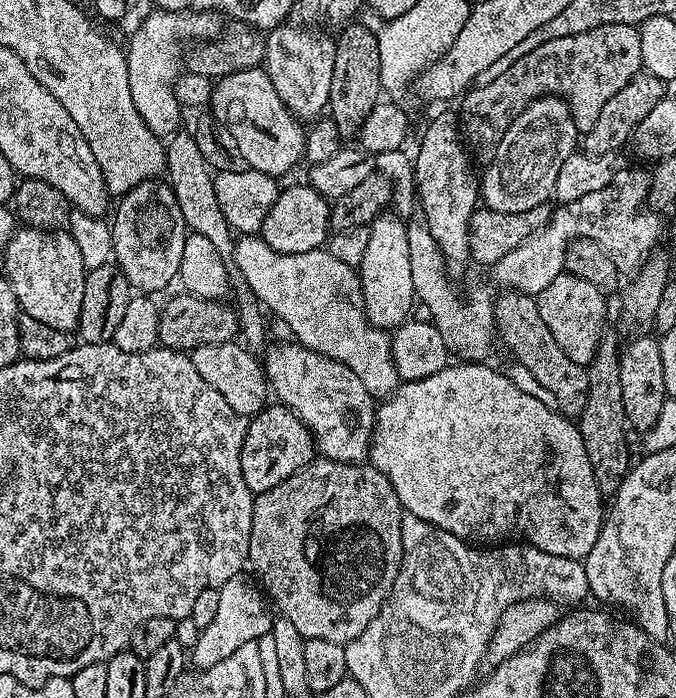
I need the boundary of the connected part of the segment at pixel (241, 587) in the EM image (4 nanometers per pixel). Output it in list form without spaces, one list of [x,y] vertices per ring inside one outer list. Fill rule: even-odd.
[[[241,574],[230,578],[230,582],[222,585],[219,591],[218,611],[215,612],[210,626],[200,630],[198,642],[190,649],[191,663],[193,660],[197,664],[195,667],[200,670],[218,666],[218,662],[222,662],[222,658],[230,658],[230,654],[234,654],[238,646],[246,646],[246,642],[256,642],[272,631],[273,609],[259,583],[251,575]]]

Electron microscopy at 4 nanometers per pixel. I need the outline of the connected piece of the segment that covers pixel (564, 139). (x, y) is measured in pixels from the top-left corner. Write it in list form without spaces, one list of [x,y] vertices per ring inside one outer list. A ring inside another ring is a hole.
[[[543,96],[540,100],[530,102],[530,106],[522,109],[512,125],[504,131],[503,138],[494,148],[496,157],[489,162],[488,169],[482,172],[483,207],[499,212],[521,212],[549,203],[553,199],[554,182],[558,182],[558,170],[562,170],[562,162],[566,162],[566,158],[570,158],[577,148],[578,133],[566,101],[558,96]]]

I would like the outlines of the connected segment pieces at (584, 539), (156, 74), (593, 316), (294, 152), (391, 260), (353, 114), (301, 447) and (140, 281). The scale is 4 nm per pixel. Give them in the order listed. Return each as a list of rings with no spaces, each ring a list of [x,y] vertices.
[[[452,362],[447,368],[438,370],[438,374],[430,374],[430,378],[403,381],[396,391],[377,407],[370,463],[379,472],[386,474],[390,486],[394,486],[394,494],[398,494],[398,502],[404,507],[407,515],[422,518],[435,528],[454,534],[459,540],[484,546],[489,542],[504,542],[509,538],[519,537],[521,541],[546,554],[583,560],[590,554],[590,550],[594,550],[594,542],[598,542],[598,534],[602,530],[606,515],[606,500],[598,490],[590,458],[586,458],[586,446],[582,442],[580,429],[569,417],[561,416],[551,403],[543,404],[534,393],[519,388],[510,377],[503,376],[502,373],[487,368],[488,366],[484,362]]]
[[[152,10],[152,13],[137,26],[132,41],[126,44],[130,92],[135,109],[155,136],[163,140],[170,138],[181,127],[182,105],[177,100],[174,85],[182,74],[182,65],[186,60],[185,46],[197,39],[196,32],[219,34],[225,27],[221,13],[195,10],[186,12]]]
[[[565,271],[536,296],[542,322],[546,322],[554,342],[558,342],[559,348],[566,353],[566,358],[570,358],[570,362],[586,366],[594,358],[598,342],[606,330],[604,319],[608,316],[608,304],[604,300],[607,300],[606,293],[598,290],[598,286],[583,278],[574,278],[574,274]]]
[[[263,67],[219,77],[212,89],[210,114],[238,138],[238,150],[242,150],[248,167],[262,174],[283,178],[296,163],[304,160],[305,129],[286,102],[278,98],[278,90],[274,90],[274,82],[270,82]]]
[[[387,212],[372,221],[369,228],[369,248],[358,269],[364,309],[369,322],[376,328],[394,330],[409,319],[416,304],[407,223],[397,213]]]
[[[352,22],[345,25],[337,35],[334,71],[330,82],[330,98],[327,111],[330,118],[338,126],[341,137],[355,137],[361,124],[374,106],[381,103],[381,58],[379,57],[376,32],[360,25],[360,22]]]
[[[269,403],[257,416],[248,420],[248,429],[242,442],[242,478],[246,478],[246,486],[254,494],[274,490],[278,482],[286,482],[290,474],[302,470],[312,463],[313,459],[312,433],[283,404]]]
[[[144,181],[119,197],[117,204],[110,224],[113,261],[126,274],[133,289],[157,294],[179,277],[188,233],[175,192],[165,181]]]

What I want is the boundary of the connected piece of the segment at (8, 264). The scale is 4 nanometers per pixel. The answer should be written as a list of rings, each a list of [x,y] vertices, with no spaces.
[[[27,226],[17,227],[8,243],[2,272],[14,290],[23,315],[38,318],[38,322],[46,322],[46,326],[69,334],[79,329],[86,269],[71,231],[43,232]]]

